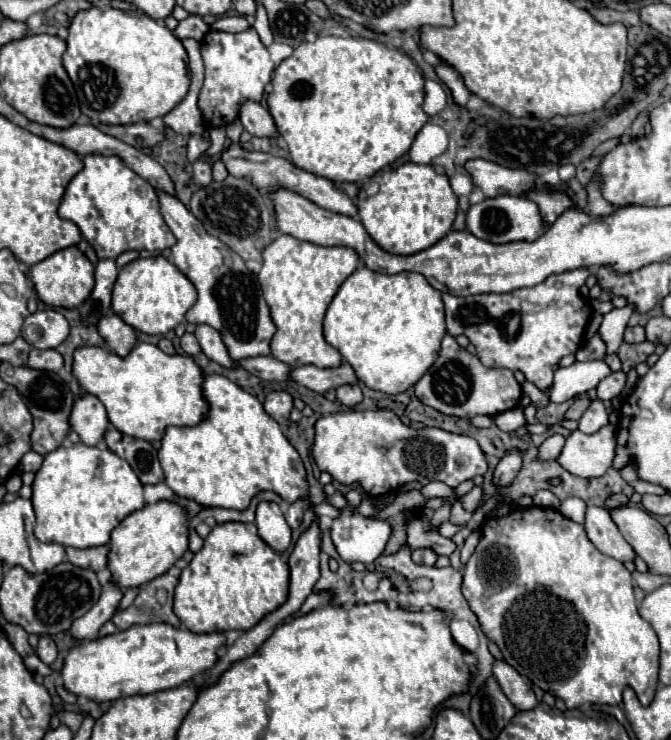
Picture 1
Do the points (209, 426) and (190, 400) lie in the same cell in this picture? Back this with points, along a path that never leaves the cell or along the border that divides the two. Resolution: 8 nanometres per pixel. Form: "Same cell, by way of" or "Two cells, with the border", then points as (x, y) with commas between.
Two cells, with the border (161, 441), (165, 428), (169, 426), (194, 426), (205, 417), (208, 406), (201, 390), (202, 372)

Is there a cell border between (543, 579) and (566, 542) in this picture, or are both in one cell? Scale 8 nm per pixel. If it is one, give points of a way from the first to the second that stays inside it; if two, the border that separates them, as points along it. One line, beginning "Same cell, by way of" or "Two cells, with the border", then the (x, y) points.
Same cell, by way of (554, 566)

